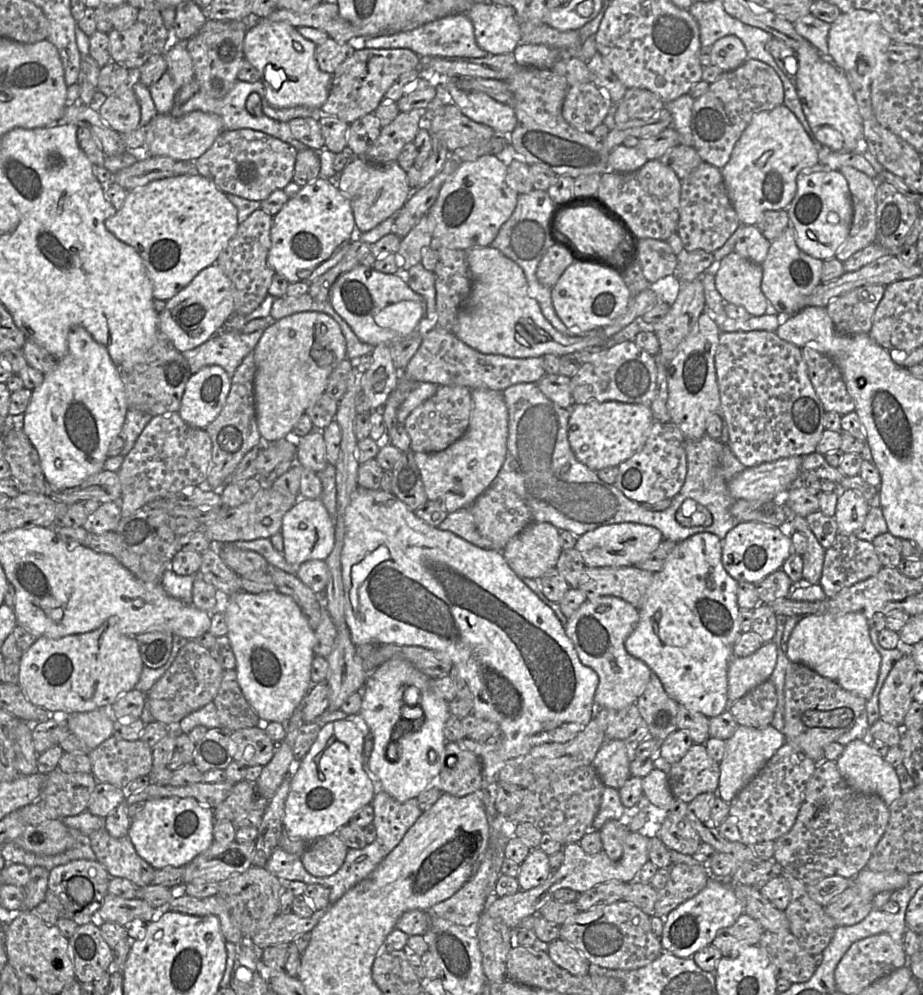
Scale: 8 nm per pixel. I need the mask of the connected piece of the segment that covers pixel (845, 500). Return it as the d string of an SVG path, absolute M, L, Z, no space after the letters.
M851 489L837 491L838 500L834 518L838 533L850 535L863 525L870 507L857 491Z

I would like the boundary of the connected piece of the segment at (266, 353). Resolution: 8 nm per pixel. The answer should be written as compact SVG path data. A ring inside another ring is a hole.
M304 311L271 322L254 349L256 423L262 442L291 437L299 418L324 393L329 375L345 358L347 358L346 341L340 326L326 313Z

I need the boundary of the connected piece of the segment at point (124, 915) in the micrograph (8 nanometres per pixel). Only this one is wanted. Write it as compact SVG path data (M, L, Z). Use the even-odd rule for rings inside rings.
M107 893L95 917L105 923L126 926L135 919L149 923L154 919L155 913L156 910L143 899L123 899Z

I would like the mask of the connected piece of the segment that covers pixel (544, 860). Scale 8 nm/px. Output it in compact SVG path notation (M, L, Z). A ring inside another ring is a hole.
M535 848L520 864L516 879L520 890L527 891L543 885L549 877L549 856L541 849Z

